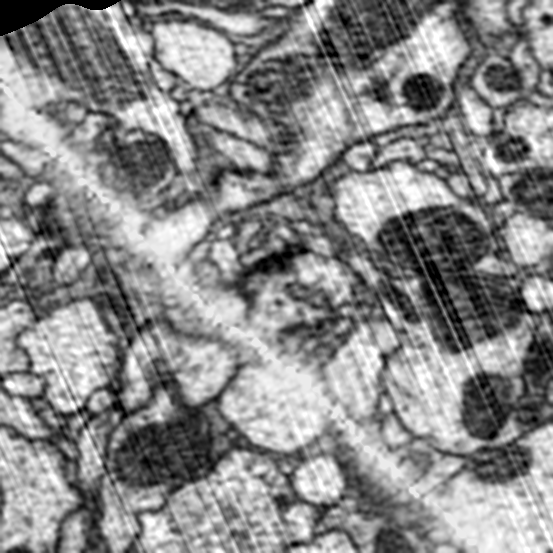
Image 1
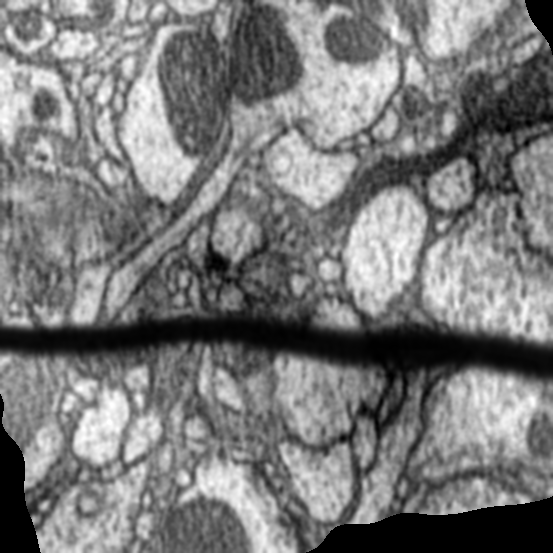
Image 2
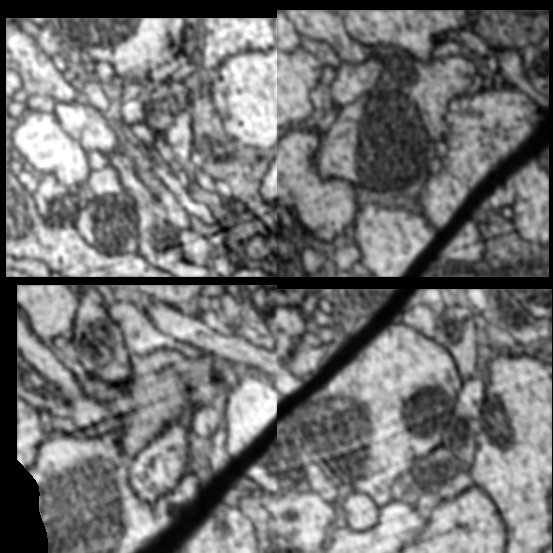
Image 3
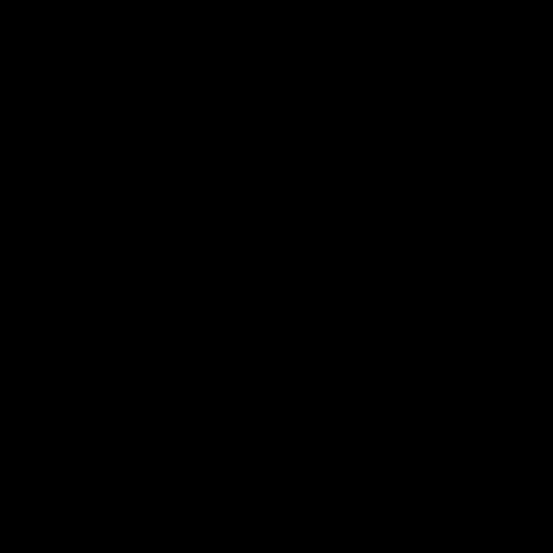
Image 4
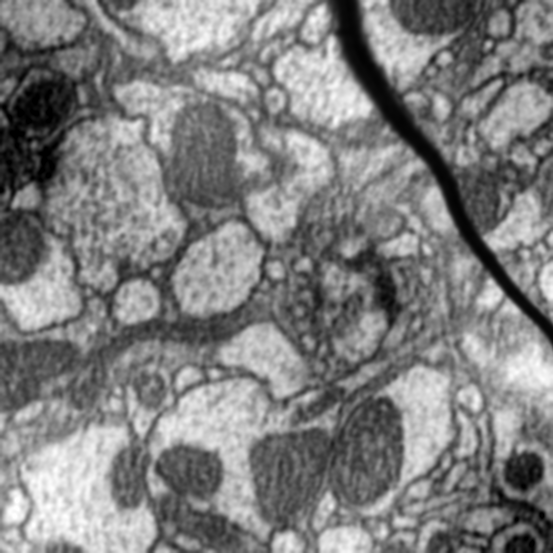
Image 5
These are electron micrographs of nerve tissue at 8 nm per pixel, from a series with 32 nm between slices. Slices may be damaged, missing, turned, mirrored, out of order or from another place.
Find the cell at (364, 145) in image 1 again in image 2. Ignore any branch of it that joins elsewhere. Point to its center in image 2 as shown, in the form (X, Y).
(112, 173)

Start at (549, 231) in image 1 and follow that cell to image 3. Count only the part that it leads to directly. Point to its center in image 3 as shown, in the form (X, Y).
(301, 518)

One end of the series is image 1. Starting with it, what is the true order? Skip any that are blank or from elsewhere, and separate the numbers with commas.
1, 5, 2, 3

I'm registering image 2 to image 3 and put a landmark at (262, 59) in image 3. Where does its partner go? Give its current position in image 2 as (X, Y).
(330, 427)

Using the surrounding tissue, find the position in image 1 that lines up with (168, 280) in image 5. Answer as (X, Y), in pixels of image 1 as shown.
(292, 455)

